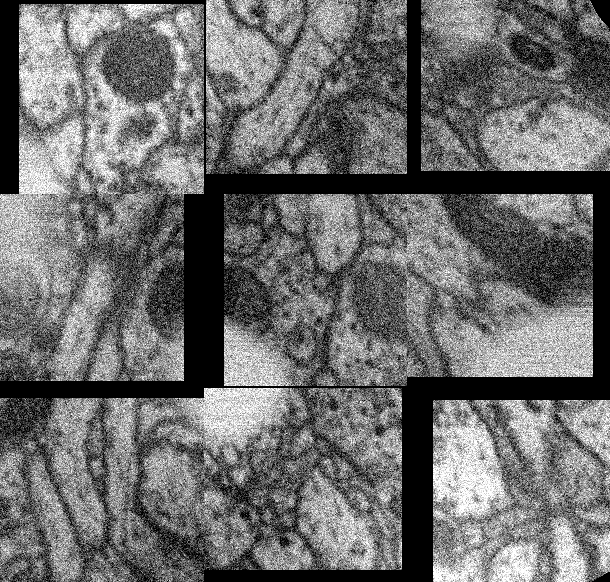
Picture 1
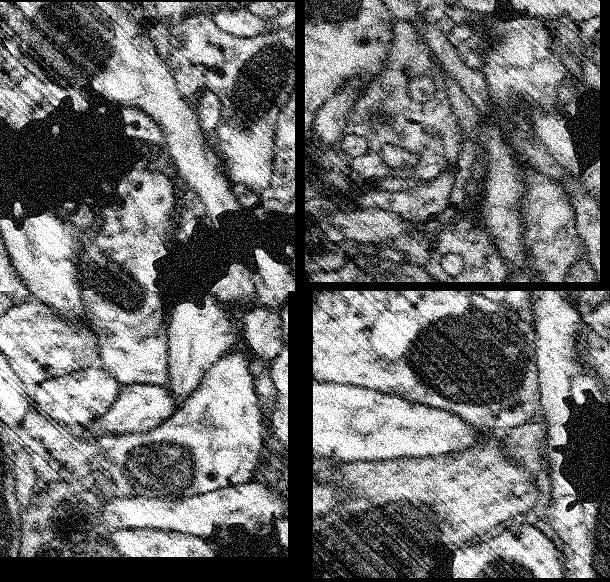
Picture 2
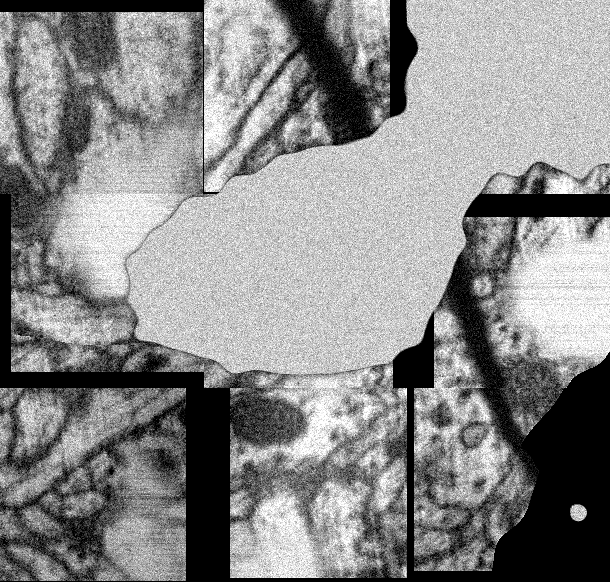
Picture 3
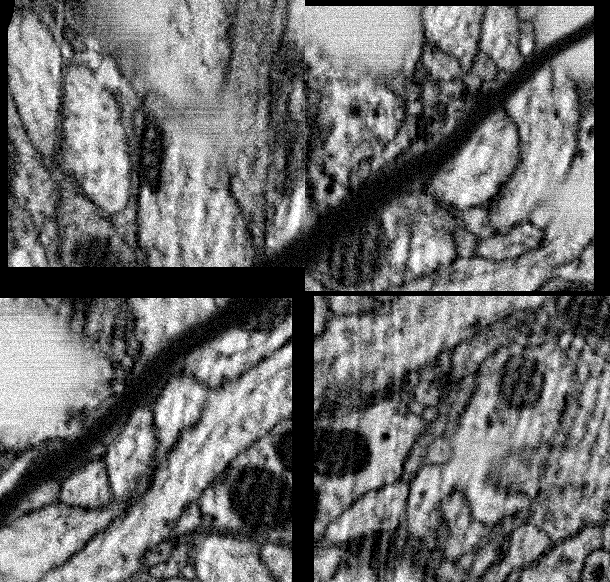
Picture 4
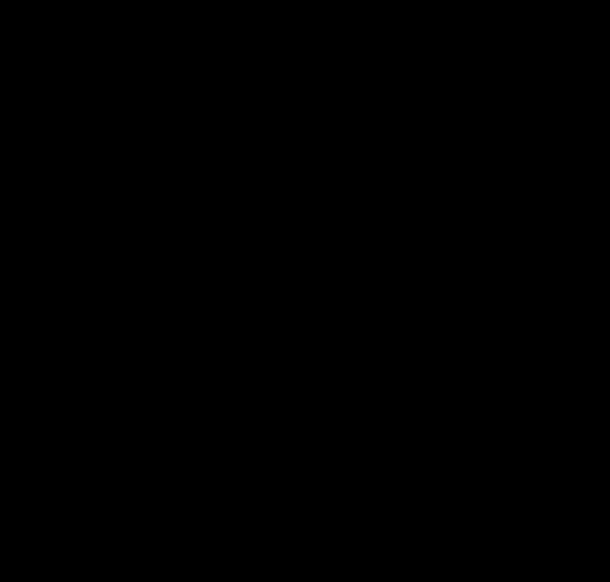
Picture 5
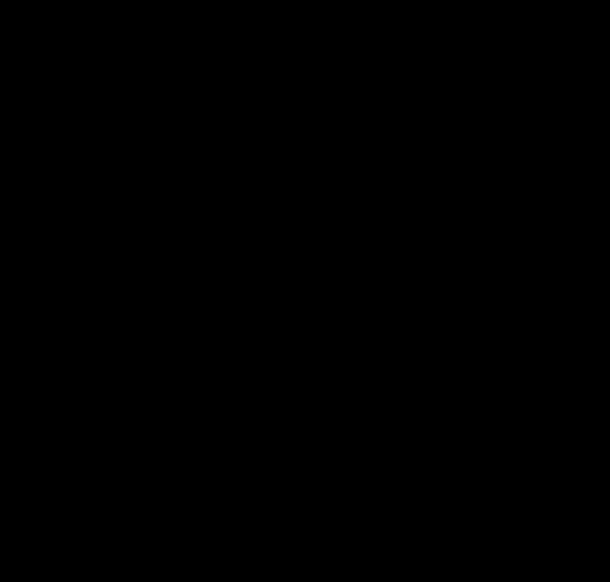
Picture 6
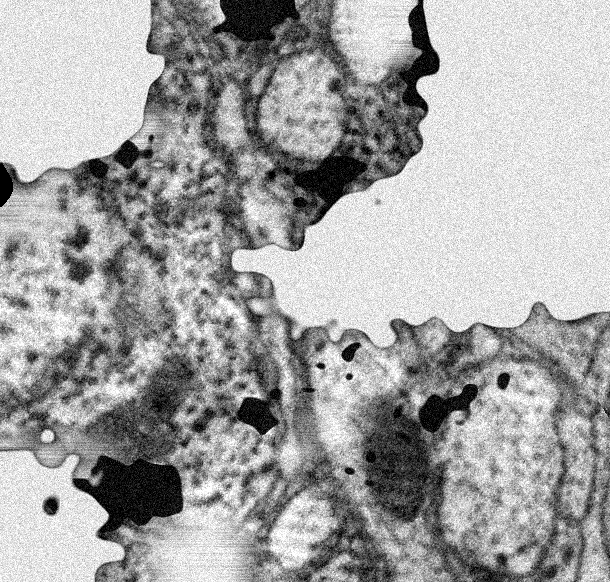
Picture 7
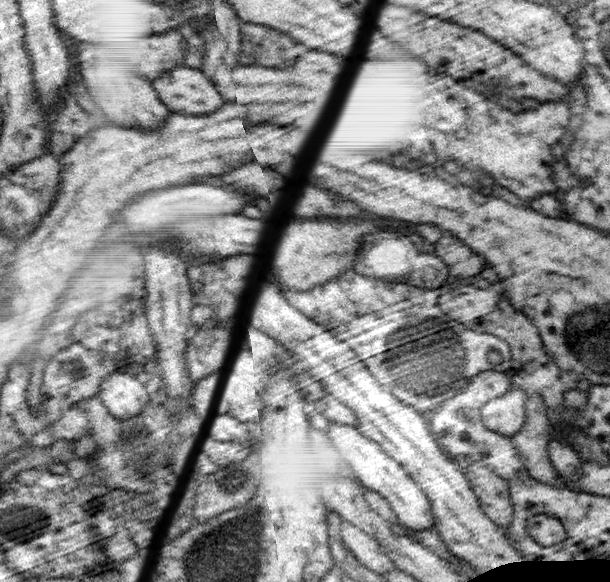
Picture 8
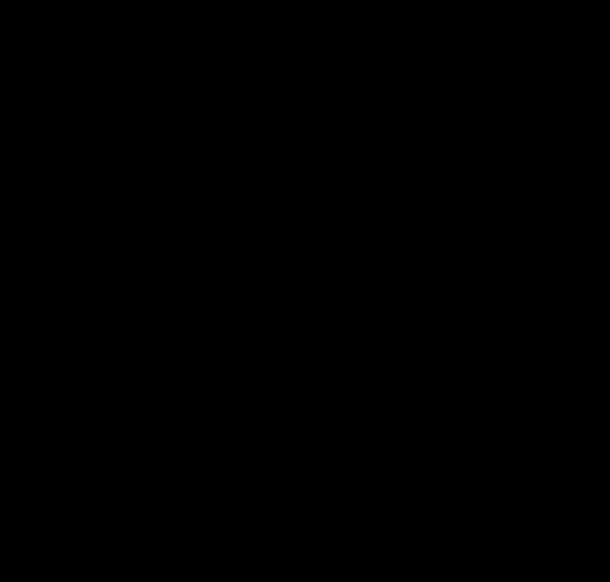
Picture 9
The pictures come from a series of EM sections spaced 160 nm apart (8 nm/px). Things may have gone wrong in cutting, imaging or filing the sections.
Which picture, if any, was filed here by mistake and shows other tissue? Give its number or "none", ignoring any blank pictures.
7

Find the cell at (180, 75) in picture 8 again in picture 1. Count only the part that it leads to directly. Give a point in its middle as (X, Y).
(282, 4)

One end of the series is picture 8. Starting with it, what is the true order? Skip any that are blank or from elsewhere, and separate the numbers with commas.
8, 2, 1, 4, 3

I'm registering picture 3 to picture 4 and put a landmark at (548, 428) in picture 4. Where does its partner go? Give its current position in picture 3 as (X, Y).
(469, 430)

